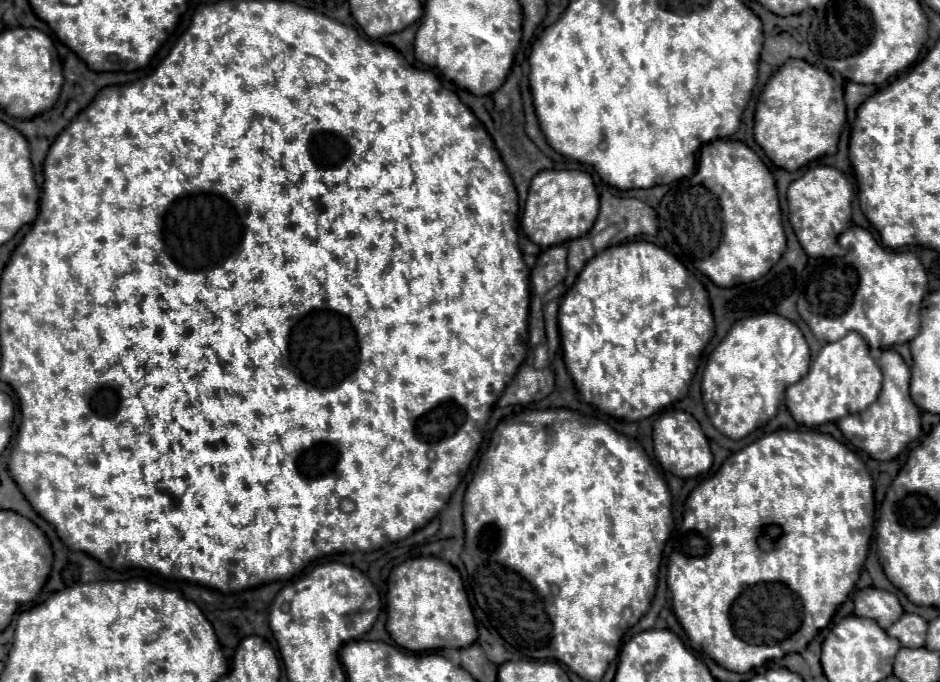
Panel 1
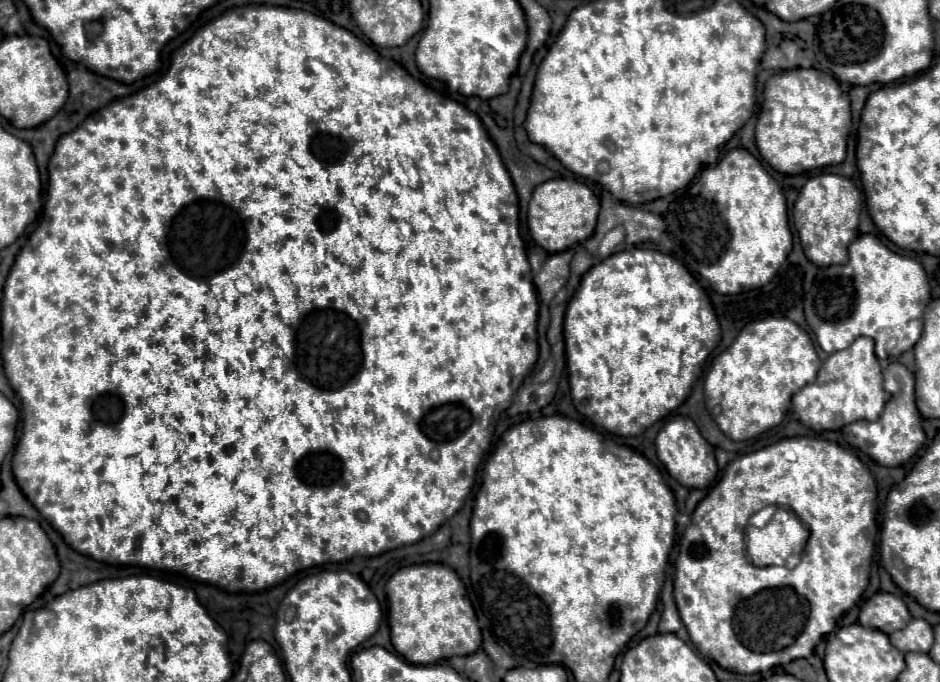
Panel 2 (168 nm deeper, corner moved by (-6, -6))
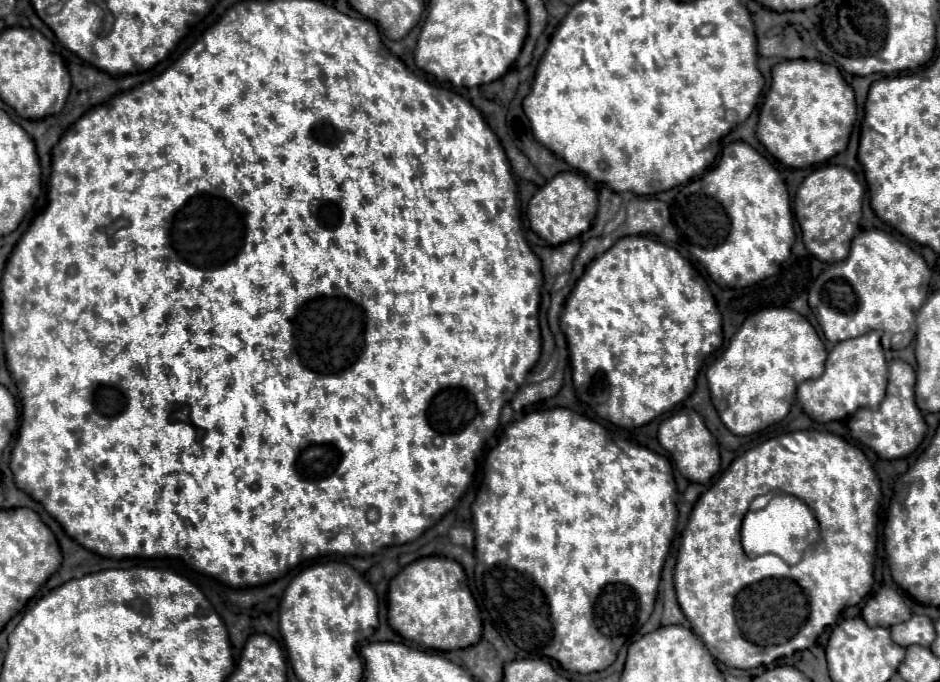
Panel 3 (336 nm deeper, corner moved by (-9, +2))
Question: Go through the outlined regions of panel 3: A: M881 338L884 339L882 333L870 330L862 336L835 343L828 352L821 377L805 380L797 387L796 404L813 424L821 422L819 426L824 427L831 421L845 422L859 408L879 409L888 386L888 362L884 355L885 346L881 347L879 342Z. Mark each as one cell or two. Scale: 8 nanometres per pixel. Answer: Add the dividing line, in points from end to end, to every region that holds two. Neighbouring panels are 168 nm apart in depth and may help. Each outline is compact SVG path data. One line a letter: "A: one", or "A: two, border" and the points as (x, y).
A: one

